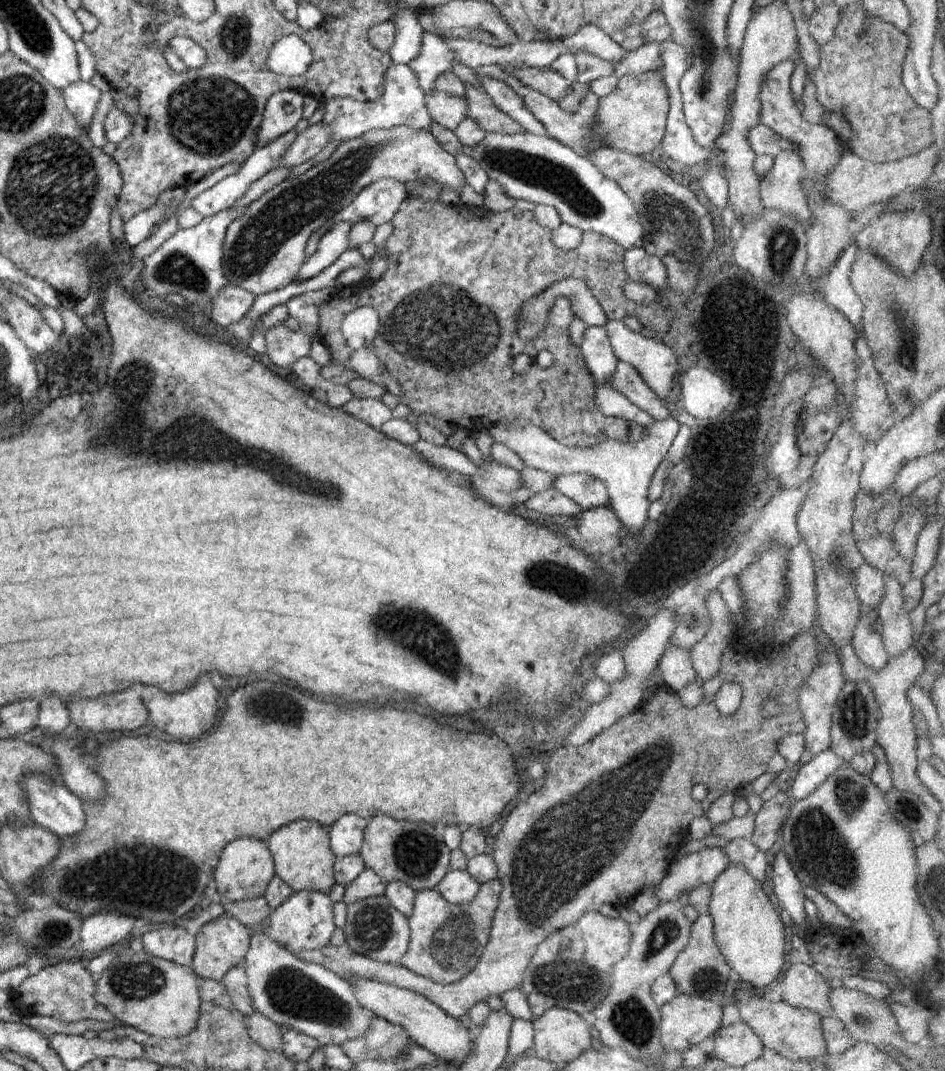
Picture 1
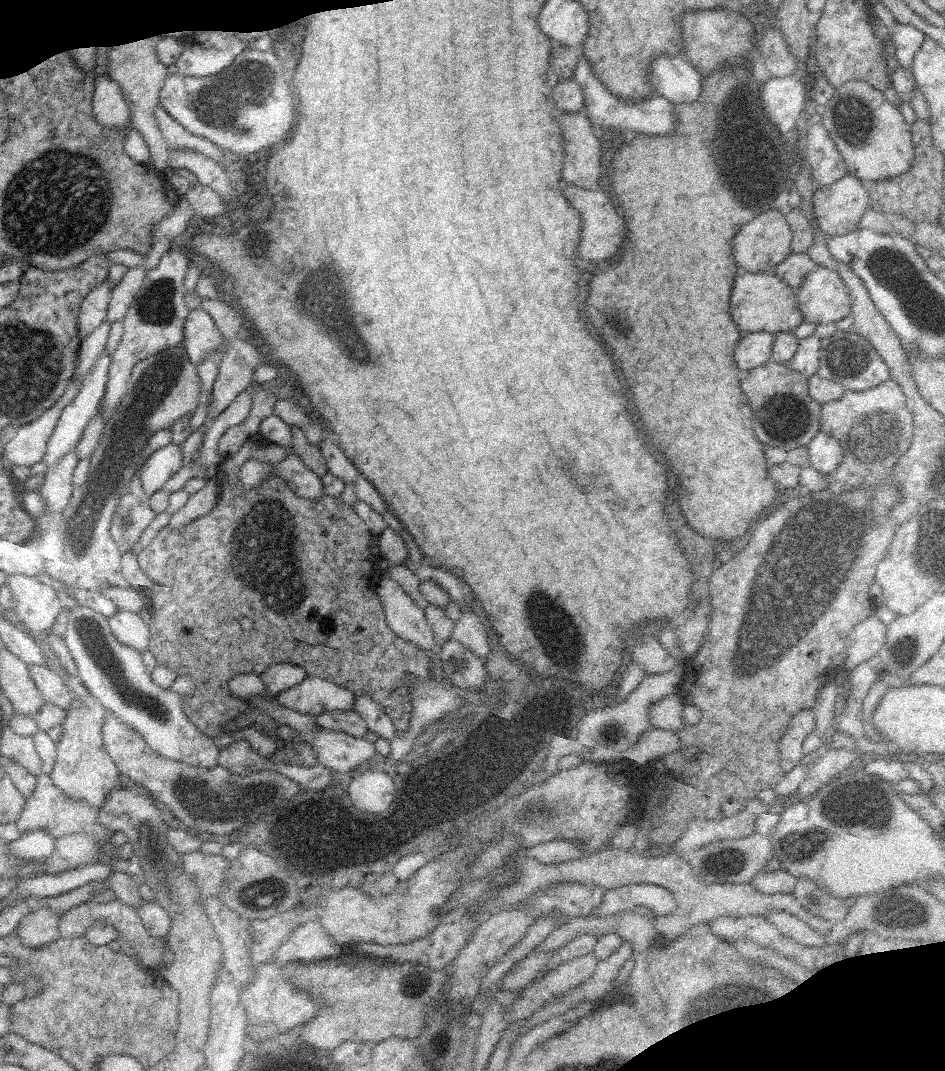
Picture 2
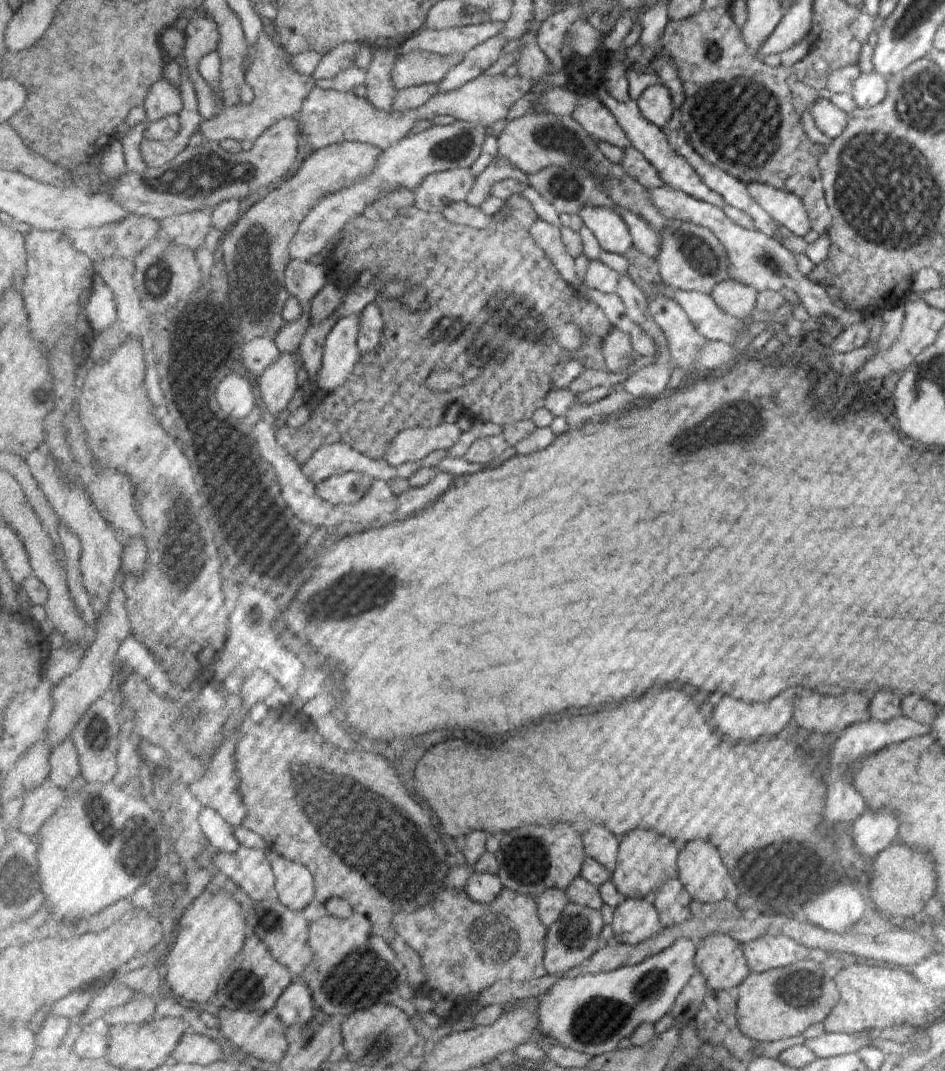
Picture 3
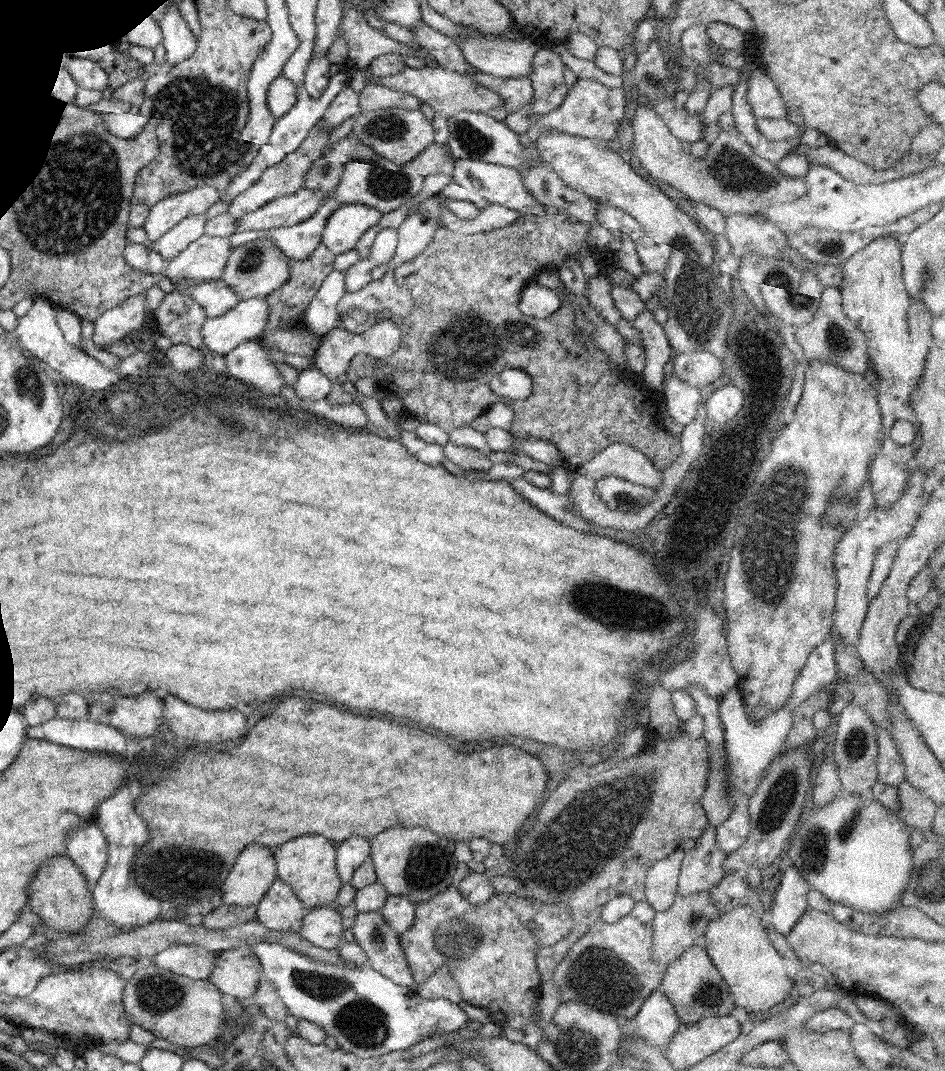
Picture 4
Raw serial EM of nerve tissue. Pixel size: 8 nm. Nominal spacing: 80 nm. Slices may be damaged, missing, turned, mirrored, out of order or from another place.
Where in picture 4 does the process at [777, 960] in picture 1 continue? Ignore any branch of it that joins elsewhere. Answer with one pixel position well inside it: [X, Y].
[743, 954]

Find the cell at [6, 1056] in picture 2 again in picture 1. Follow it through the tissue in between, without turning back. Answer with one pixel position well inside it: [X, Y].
[890, 8]

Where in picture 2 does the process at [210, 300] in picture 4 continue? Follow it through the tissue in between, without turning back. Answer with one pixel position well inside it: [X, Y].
[202, 338]

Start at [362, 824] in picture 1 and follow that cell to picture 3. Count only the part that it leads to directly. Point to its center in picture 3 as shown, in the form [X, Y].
[602, 847]

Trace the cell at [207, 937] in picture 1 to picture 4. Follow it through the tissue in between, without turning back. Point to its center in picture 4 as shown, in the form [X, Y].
[237, 972]

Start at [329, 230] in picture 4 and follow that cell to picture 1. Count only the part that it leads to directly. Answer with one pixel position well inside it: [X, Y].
[335, 242]

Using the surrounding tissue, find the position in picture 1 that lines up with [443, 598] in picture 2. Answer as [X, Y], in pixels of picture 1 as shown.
[522, 484]

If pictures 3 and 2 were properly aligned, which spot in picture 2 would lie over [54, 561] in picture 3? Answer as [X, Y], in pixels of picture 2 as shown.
[572, 935]

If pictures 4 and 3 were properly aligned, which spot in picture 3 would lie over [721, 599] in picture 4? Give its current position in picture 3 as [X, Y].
[234, 596]

